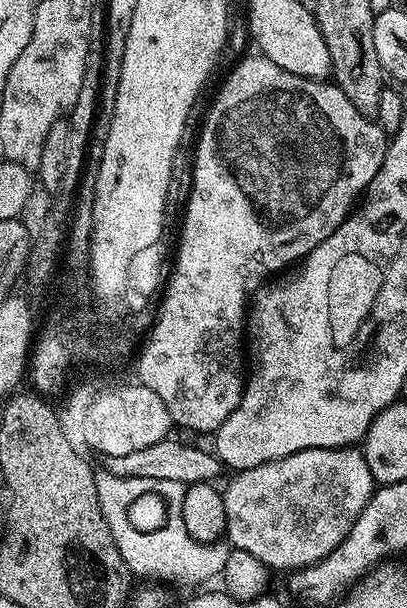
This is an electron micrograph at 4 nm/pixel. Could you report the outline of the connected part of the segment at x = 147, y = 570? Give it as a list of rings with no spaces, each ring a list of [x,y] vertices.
[[[110,470],[104,472],[104,476],[102,473],[97,479],[97,494],[99,495],[99,501],[101,502],[101,510],[105,514],[107,525],[115,539],[117,550],[121,554],[121,558],[127,563],[128,572],[134,574],[136,577],[156,576],[159,580],[172,580],[175,584],[199,584],[195,586],[206,585],[203,584],[206,580],[211,580],[214,576],[216,579],[216,577],[222,573],[225,562],[227,561],[227,553],[229,551],[226,543],[203,543],[195,540],[195,546],[193,546],[193,548],[187,548],[189,542],[187,542],[185,538],[173,538],[173,532],[175,532],[177,528],[179,528],[179,530],[186,529],[185,518],[182,517],[182,510],[171,510],[171,512],[169,512],[169,514],[171,514],[171,518],[169,518],[169,536],[167,536],[167,524],[165,524],[165,522],[163,522],[165,532],[153,534],[153,536],[141,536],[141,534],[137,534],[137,532],[133,532],[133,530],[129,532],[127,528],[123,528],[123,518],[129,516],[129,510],[133,508],[135,502],[141,502],[141,504],[143,504],[143,500],[137,500],[137,492],[135,492],[135,490],[133,490],[133,492],[129,492],[129,490],[127,490],[127,492],[121,490],[121,476],[116,476],[115,473]]]

